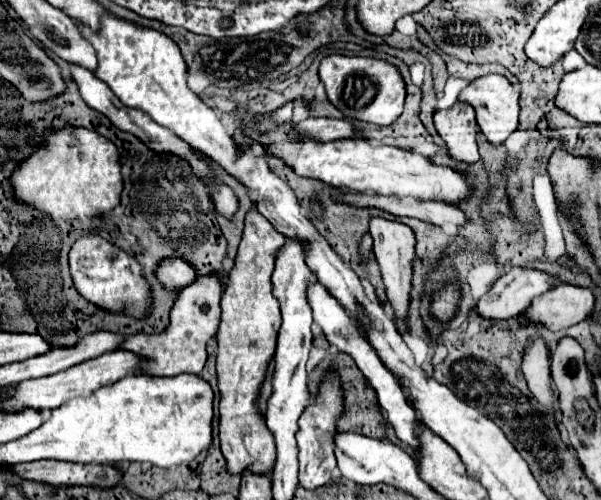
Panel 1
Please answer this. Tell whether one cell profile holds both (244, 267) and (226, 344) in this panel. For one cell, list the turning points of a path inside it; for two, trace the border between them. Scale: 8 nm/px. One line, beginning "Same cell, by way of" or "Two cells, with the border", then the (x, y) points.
Same cell, by way of (241, 309)

